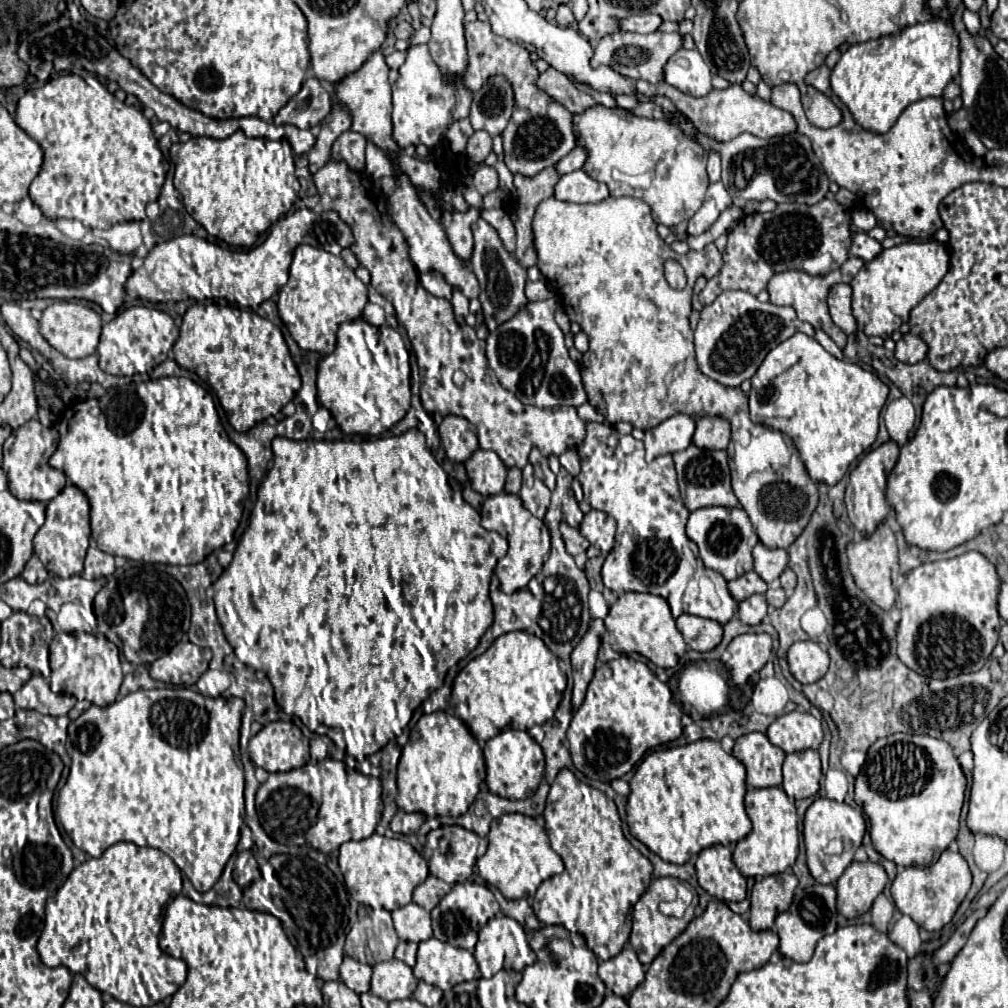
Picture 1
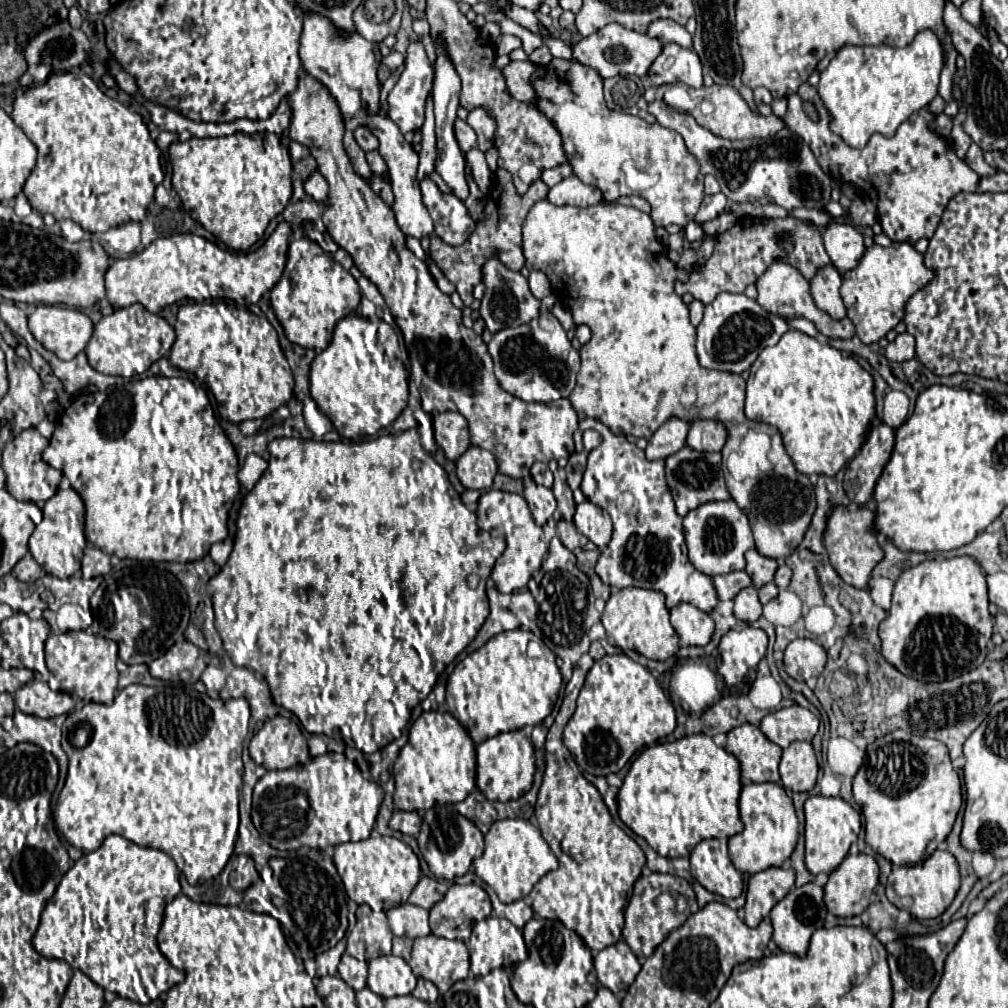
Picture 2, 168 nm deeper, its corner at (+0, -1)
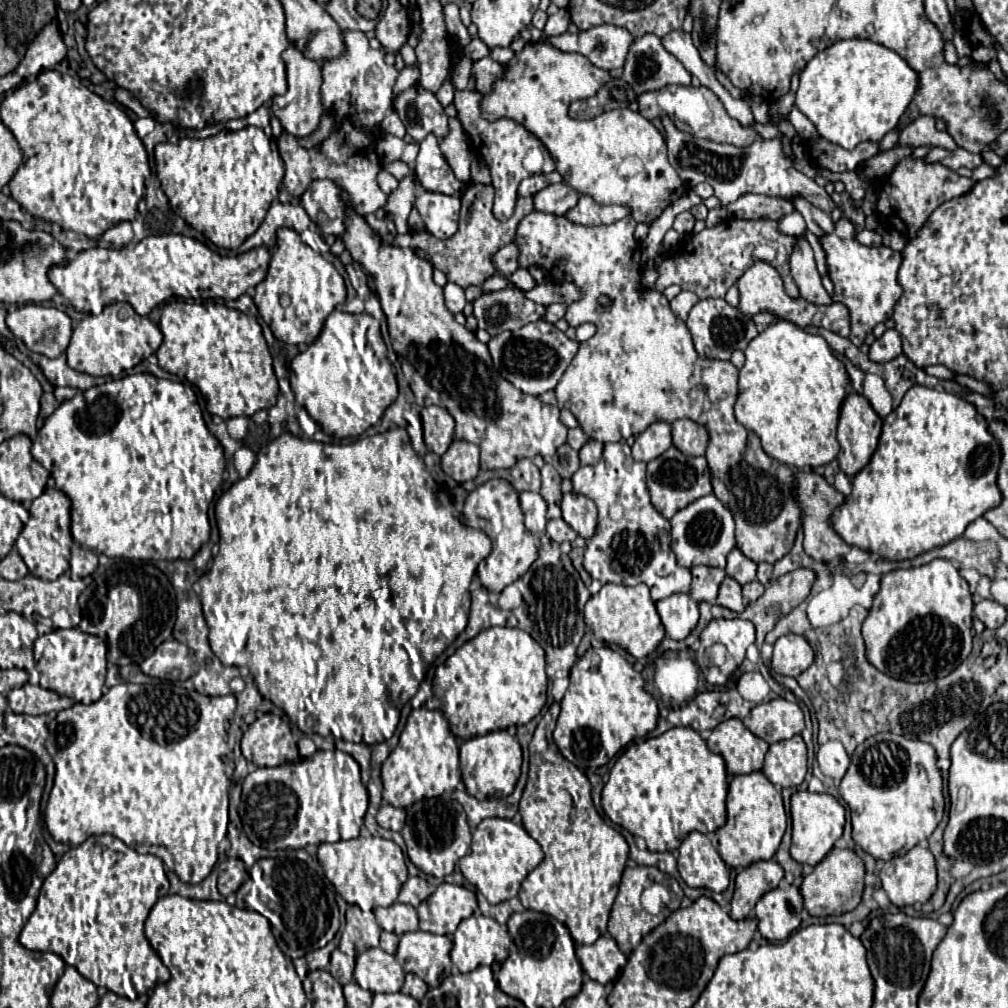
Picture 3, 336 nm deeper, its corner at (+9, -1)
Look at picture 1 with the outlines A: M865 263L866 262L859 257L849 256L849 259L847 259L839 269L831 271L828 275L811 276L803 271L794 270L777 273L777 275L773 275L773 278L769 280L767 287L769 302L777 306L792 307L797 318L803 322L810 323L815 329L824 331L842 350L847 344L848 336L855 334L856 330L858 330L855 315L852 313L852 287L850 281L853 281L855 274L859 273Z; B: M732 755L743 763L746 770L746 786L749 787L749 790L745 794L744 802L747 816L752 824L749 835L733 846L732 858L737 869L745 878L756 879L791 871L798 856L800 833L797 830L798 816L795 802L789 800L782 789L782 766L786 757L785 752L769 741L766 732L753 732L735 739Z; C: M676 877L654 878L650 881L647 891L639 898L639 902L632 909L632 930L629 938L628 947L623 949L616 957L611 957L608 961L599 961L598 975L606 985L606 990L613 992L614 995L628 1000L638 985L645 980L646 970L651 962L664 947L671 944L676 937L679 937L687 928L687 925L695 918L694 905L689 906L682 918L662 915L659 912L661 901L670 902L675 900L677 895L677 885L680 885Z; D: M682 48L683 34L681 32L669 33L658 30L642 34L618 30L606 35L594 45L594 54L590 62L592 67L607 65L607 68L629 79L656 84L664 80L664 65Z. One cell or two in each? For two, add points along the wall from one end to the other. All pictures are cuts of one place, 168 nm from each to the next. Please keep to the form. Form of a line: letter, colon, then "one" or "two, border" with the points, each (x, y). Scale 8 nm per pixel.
A: two, border (849, 284), (838, 282), (828, 291), (826, 299), (832, 322), (848, 335)
B: two, border (781, 786), (765, 787), (749, 788)
C: two, border (628, 947), (634, 951), (645, 970)
D: one

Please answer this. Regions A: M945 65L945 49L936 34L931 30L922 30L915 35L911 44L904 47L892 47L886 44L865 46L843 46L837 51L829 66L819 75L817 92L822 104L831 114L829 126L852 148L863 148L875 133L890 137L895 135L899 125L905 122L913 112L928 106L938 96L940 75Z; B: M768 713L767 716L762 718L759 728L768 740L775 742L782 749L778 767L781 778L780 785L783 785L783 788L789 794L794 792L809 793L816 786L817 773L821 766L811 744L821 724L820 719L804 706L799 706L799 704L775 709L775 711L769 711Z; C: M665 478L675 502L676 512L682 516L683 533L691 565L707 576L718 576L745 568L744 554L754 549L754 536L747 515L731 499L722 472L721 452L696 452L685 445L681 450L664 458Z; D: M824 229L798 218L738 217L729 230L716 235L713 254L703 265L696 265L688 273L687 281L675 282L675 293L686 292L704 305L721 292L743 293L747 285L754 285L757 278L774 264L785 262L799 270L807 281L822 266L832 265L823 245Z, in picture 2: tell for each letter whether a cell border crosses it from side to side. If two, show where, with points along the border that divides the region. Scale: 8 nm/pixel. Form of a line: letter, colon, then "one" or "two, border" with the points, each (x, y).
A: one
B: two, border (810, 743), (804, 740), (795, 740), (782, 749)
C: two, border (730, 499), (707, 501), (694, 507), (682, 517)
D: one

